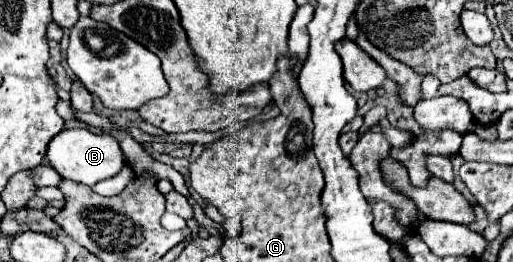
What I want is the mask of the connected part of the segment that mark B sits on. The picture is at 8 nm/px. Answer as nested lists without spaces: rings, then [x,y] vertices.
[[[83,127],[81,129],[63,129],[59,133],[59,137],[55,137],[49,143],[47,161],[53,165],[53,169],[63,179],[71,179],[71,181],[83,183],[83,185],[95,185],[103,179],[109,179],[109,177],[117,175],[125,165],[125,157],[119,147],[119,141],[113,135],[107,135],[107,133],[95,135]]]

